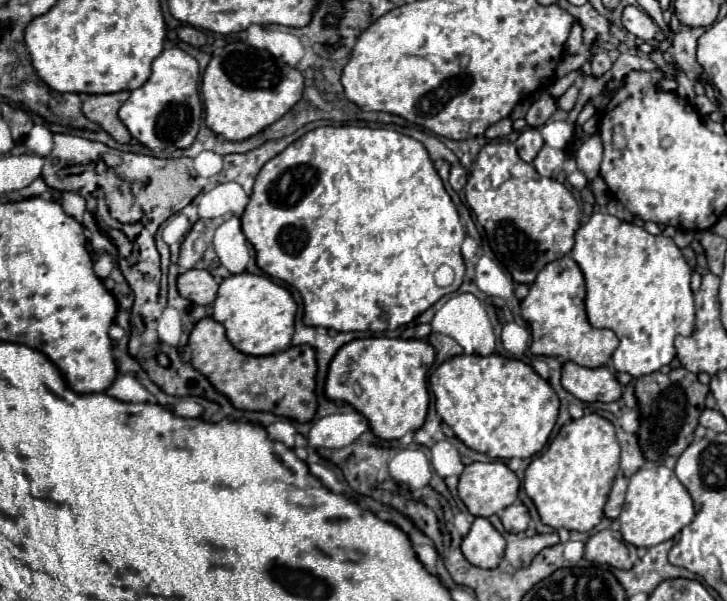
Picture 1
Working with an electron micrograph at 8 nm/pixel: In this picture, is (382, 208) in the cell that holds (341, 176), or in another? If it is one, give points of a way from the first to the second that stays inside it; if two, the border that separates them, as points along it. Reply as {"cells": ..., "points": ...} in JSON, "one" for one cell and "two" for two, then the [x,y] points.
{"cells":"one","points":[[358,201]]}

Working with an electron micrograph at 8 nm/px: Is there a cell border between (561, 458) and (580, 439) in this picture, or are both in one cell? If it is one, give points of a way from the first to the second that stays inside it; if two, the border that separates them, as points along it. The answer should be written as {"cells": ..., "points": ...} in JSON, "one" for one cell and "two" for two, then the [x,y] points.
{"cells":"one","points":[[573,460]]}

